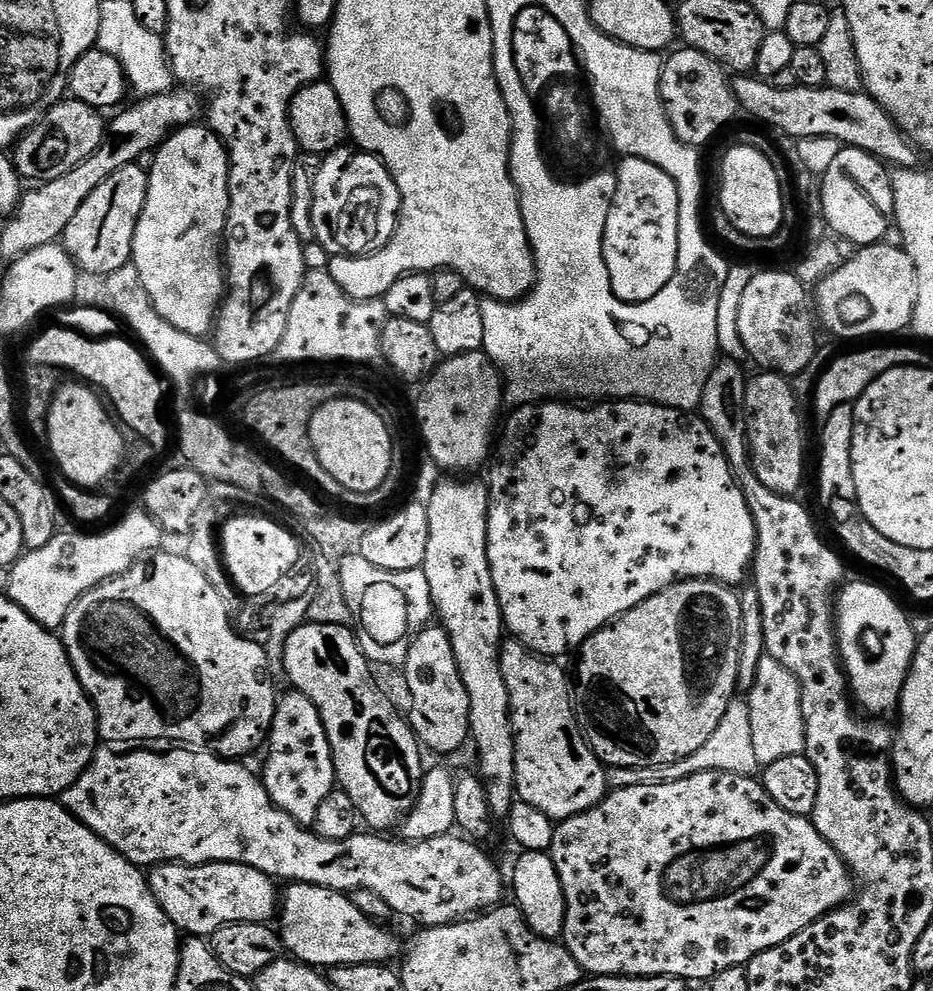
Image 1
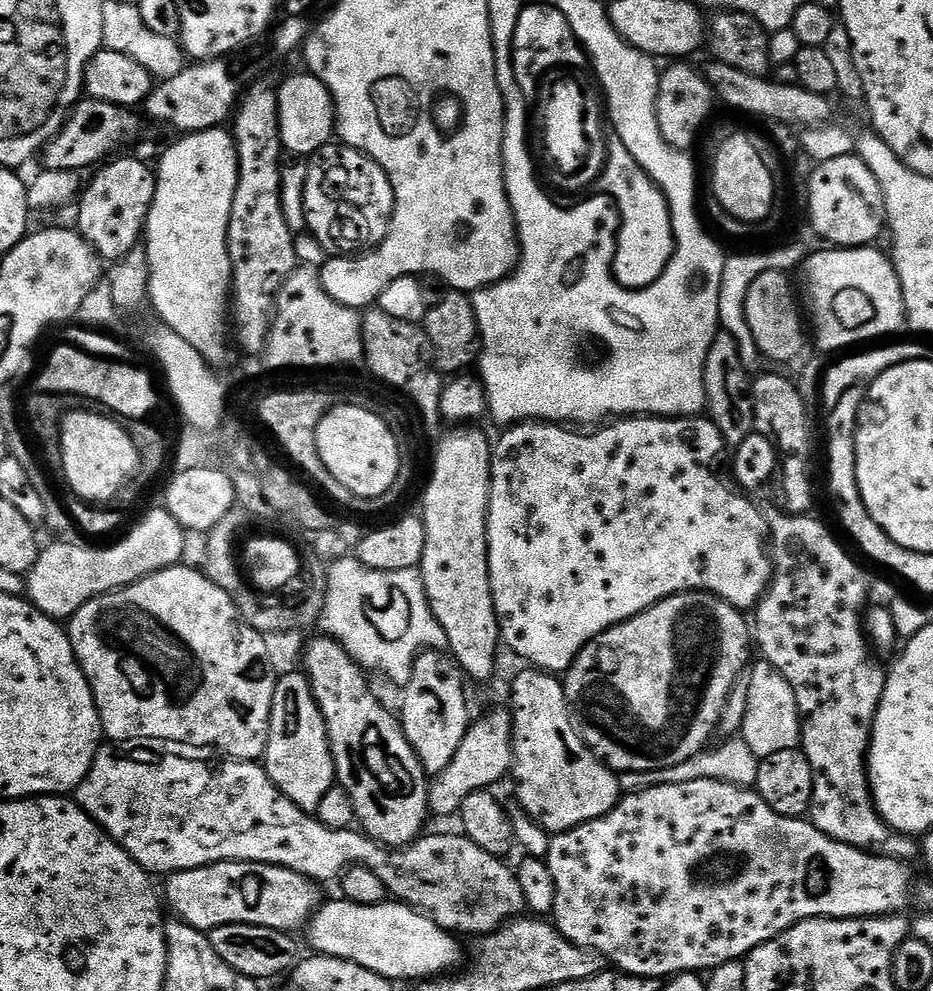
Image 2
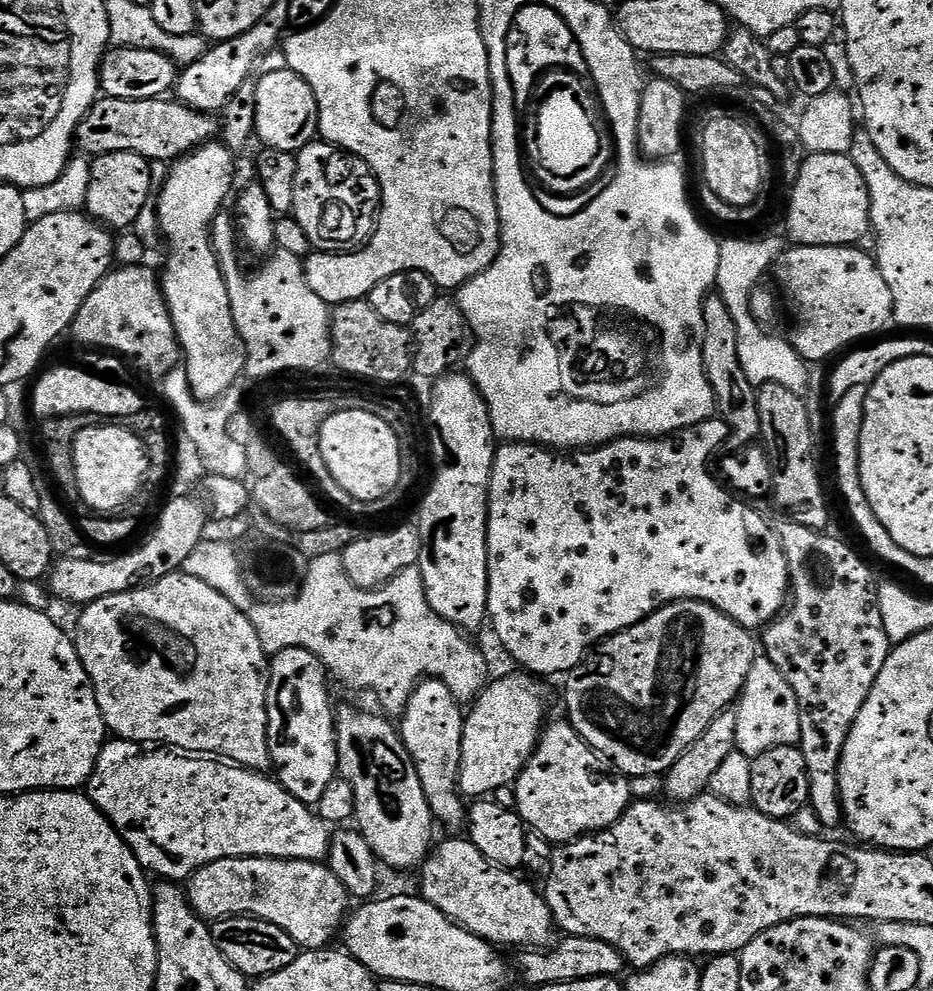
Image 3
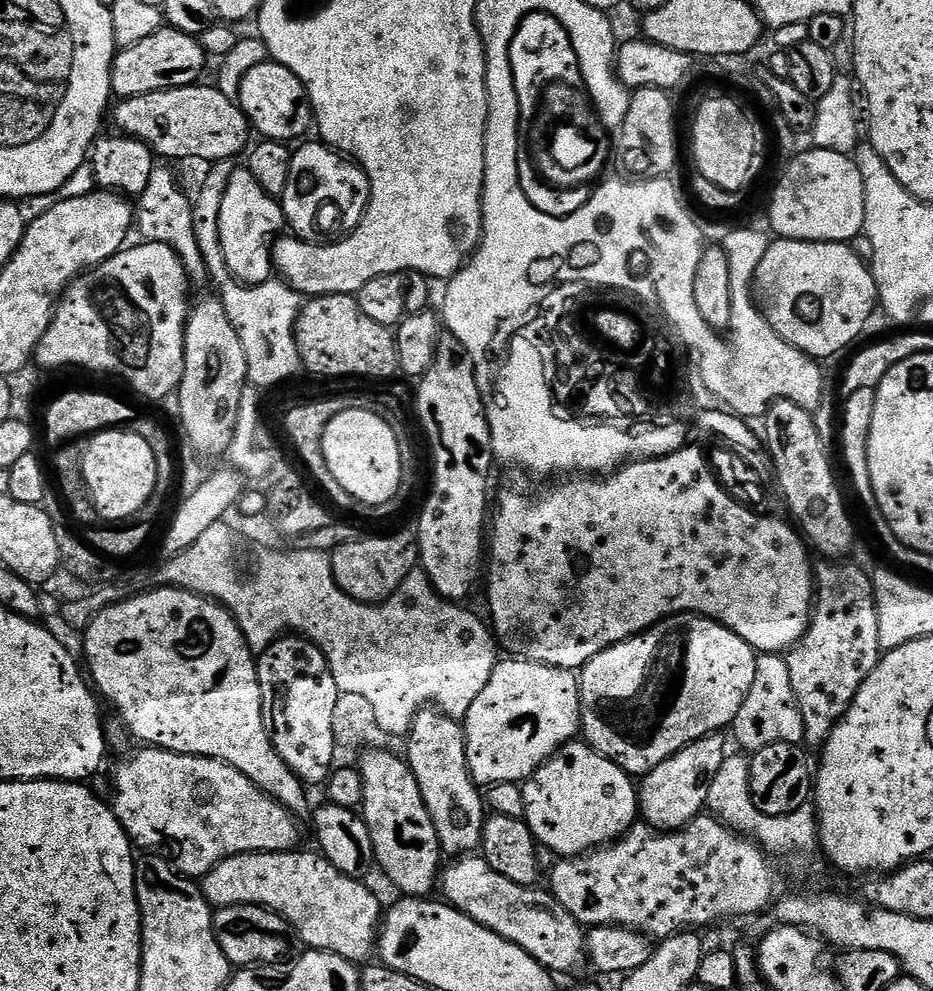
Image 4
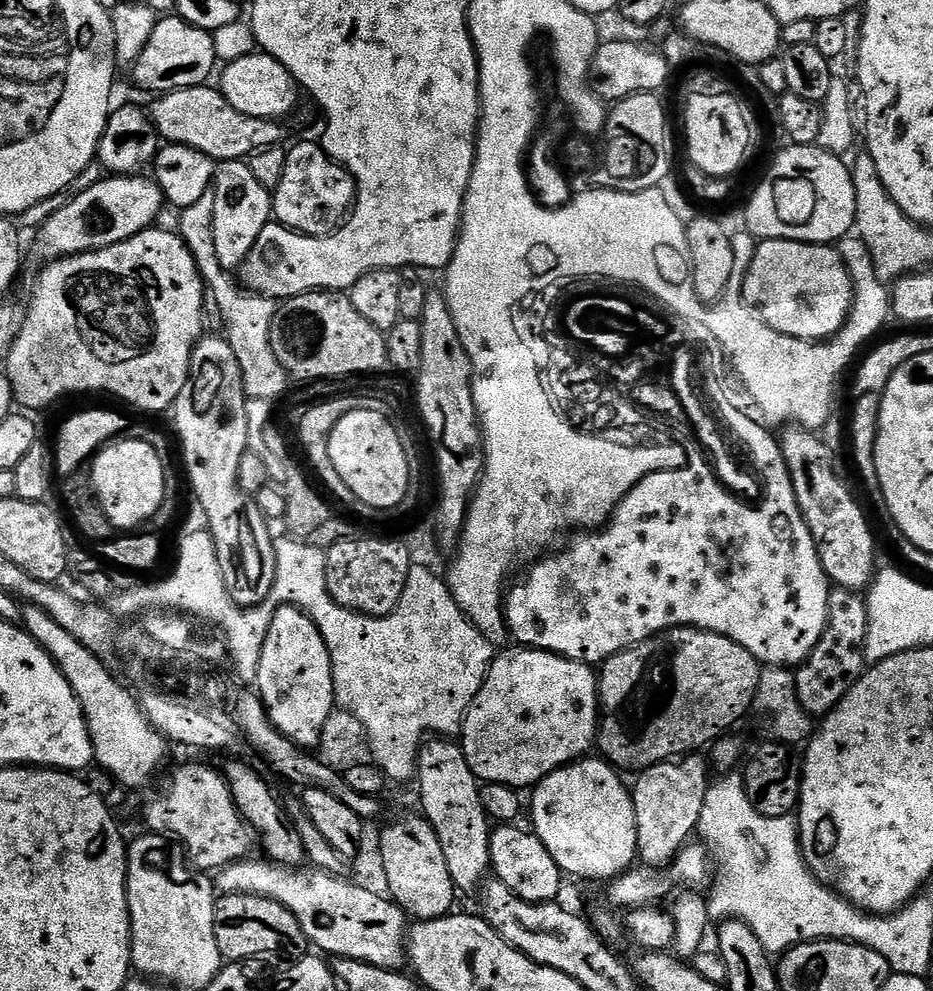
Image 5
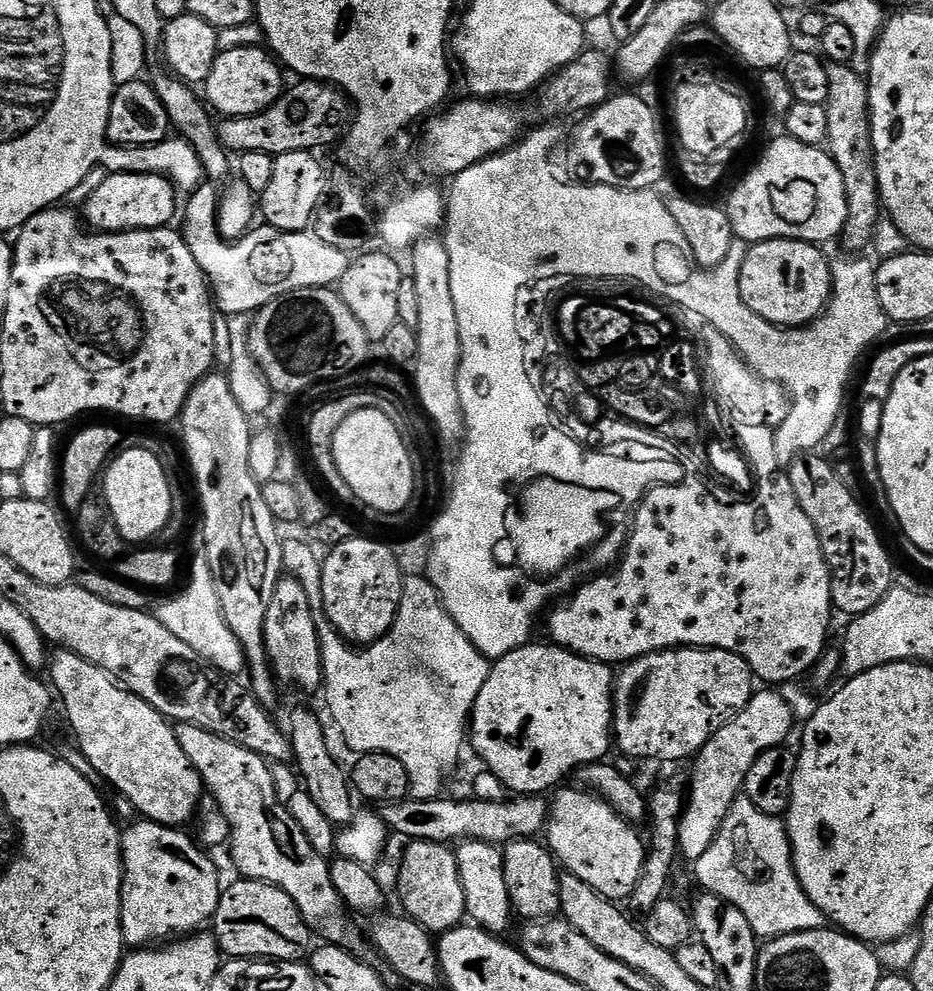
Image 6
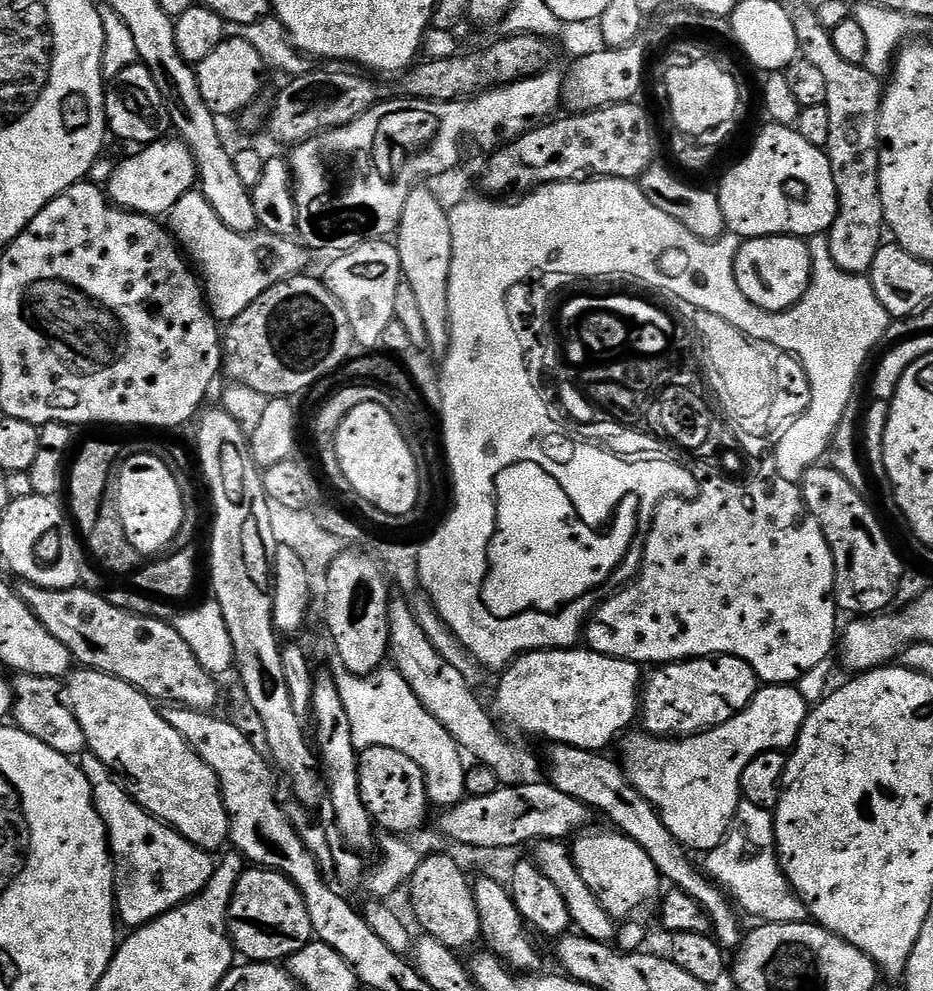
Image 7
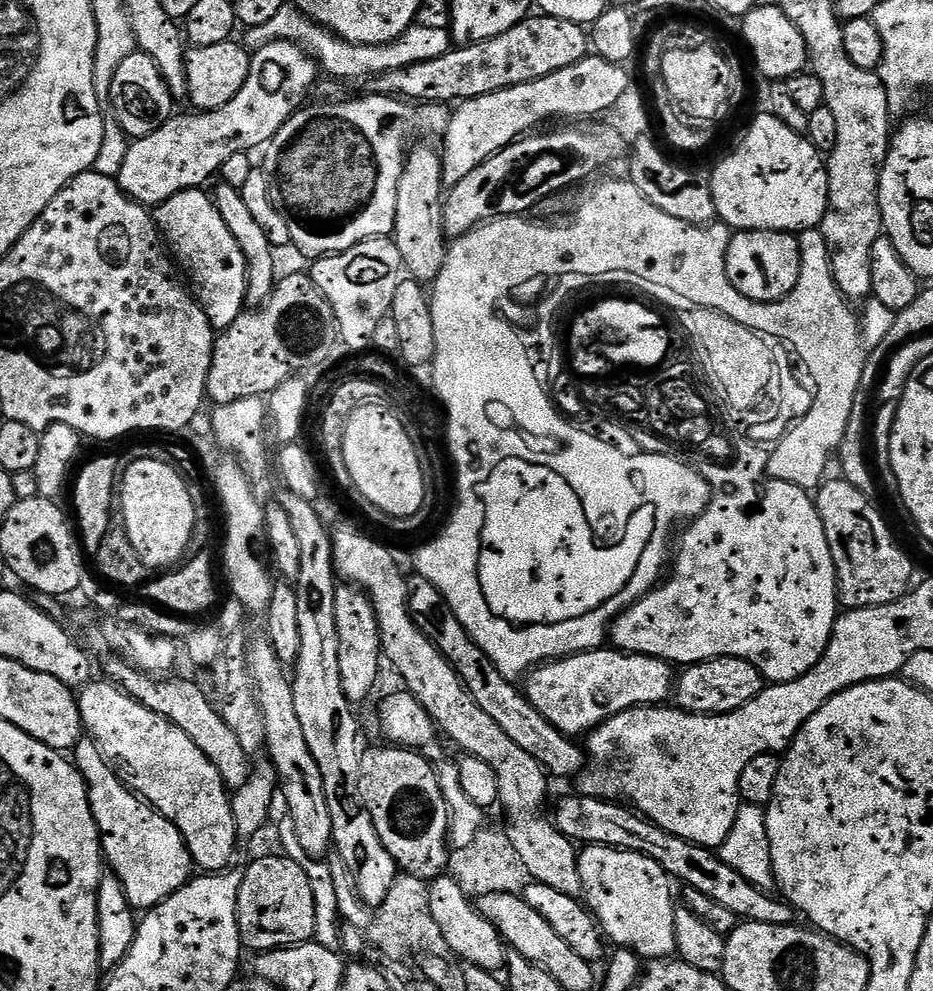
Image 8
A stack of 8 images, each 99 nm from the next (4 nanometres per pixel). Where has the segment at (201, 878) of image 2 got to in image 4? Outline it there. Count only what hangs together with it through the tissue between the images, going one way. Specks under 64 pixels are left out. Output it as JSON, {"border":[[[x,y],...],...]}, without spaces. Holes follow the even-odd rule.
{"border":[[[300,851],[228,856],[203,877],[204,896],[216,910],[239,904],[268,908],[283,916],[309,949],[333,952],[353,962],[371,961],[382,923],[379,898],[367,888],[367,883],[342,874],[319,851]]]}

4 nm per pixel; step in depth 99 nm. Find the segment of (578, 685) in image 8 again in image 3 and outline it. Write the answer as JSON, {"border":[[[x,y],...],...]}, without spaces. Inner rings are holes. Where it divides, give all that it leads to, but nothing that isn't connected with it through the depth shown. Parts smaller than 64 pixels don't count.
{"border":[[[519,675],[504,676],[501,680],[493,679],[485,684],[479,696],[471,701],[467,709],[464,717],[462,758],[460,759],[460,794],[465,798],[488,798],[500,788],[515,785],[521,770],[534,754],[536,742],[546,727],[544,707],[547,706],[548,700],[544,697],[543,686],[540,685],[543,683],[535,675]]]}

